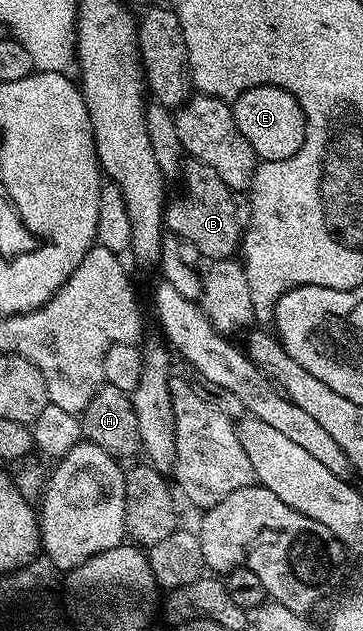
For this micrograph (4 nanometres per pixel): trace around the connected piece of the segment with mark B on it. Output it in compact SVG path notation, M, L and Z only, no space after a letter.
M188 160L181 170L183 194L166 202L165 225L179 237L184 237L201 256L211 261L225 261L240 248L241 225L239 209L235 206L236 194L205 163Z

